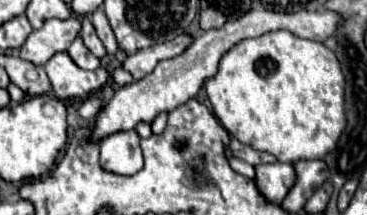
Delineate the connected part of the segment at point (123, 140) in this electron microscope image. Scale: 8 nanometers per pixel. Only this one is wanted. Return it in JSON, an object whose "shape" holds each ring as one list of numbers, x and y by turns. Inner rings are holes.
{"shape":[[117,131,101,141,101,167,117,175,135,175,143,169,139,135,135,131]]}

